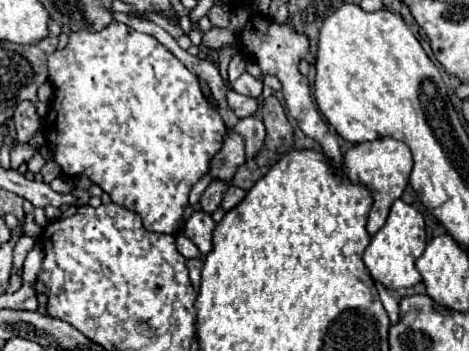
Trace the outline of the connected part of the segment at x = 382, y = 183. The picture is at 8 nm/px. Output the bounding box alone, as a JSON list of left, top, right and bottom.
[343,138,413,234]

